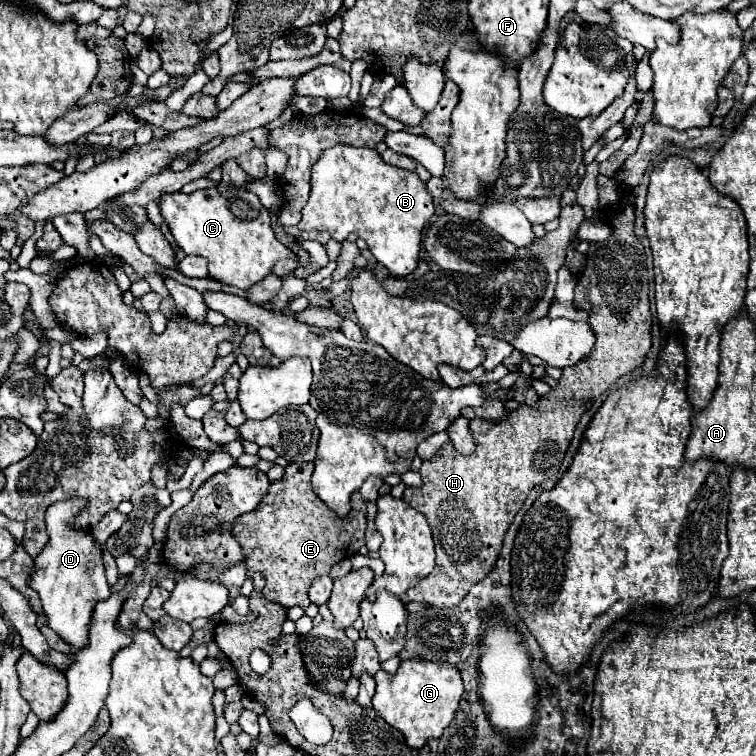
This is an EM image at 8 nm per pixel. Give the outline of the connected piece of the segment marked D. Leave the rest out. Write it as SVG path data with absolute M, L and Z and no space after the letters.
M65 500L55 502L47 508L47 532L49 544L35 558L35 570L31 574L29 586L39 592L43 612L49 620L49 626L61 636L65 644L71 646L73 652L85 648L89 644L89 624L93 618L95 604L109 598L109 584L103 572L101 548L95 544L89 532L75 532L69 526L69 520L83 510L85 500Z

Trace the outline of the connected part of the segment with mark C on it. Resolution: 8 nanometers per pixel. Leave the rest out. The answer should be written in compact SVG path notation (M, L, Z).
M215 188L197 190L193 194L173 192L159 198L159 208L185 254L205 256L209 260L209 276L223 284L249 290L271 272L271 266L279 258L295 258L295 254L275 238L269 210L247 190L237 188L231 190L231 194Z

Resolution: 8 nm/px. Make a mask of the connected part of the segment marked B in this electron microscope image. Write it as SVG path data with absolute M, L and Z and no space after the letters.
M337 144L333 148L327 148L311 168L311 196L303 208L303 218L297 226L299 230L325 228L331 234L331 238L335 238L337 242L343 242L351 234L359 236L367 242L377 262L389 268L395 276L403 276L403 274L411 274L417 268L417 258L421 252L421 232L425 222L433 214L435 214L433 198L415 172L389 166L387 162L383 162L377 150Z

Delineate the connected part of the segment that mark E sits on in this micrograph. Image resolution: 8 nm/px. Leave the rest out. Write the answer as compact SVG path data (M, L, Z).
M289 462L283 478L271 482L259 506L233 522L233 536L243 548L247 572L261 572L265 576L263 596L285 608L299 606L305 610L311 604L307 590L313 578L365 546L367 522L361 494L353 494L351 512L345 518L339 518L319 500L319 496L315 496L311 474L313 462Z

